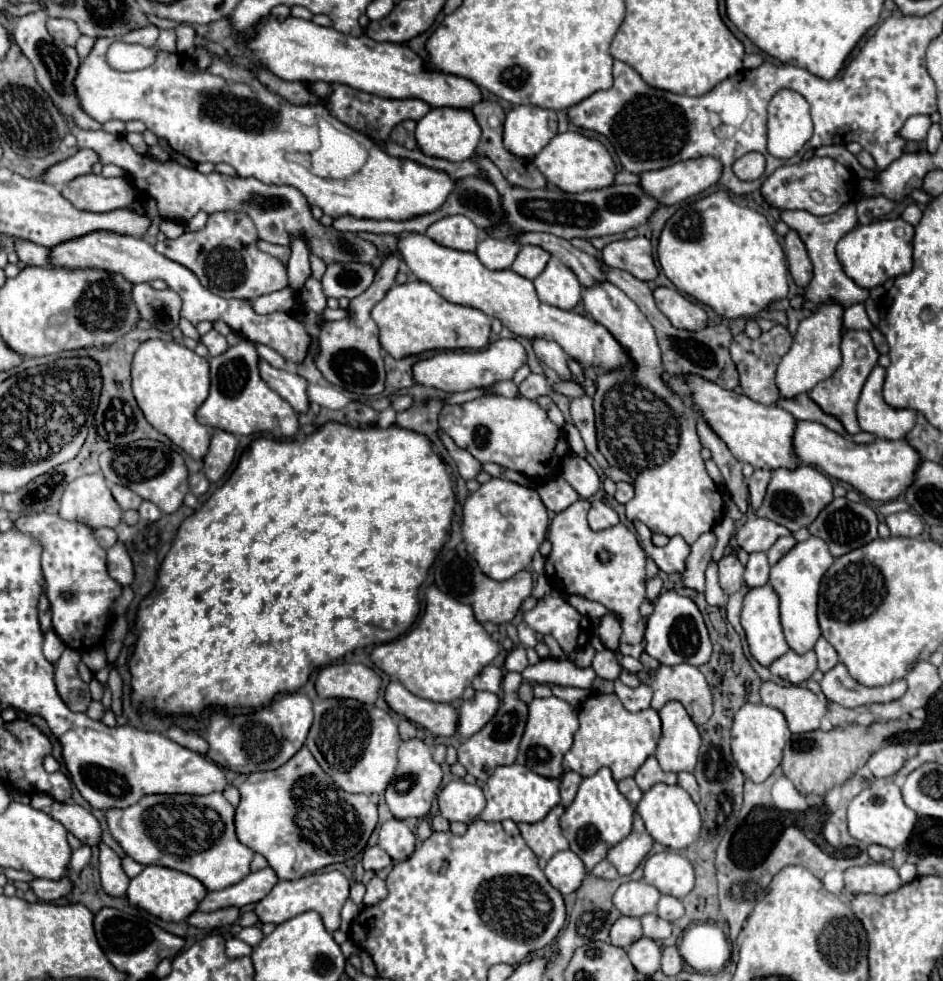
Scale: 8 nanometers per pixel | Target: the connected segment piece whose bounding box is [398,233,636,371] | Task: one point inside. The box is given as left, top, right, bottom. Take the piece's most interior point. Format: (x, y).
(458, 276)

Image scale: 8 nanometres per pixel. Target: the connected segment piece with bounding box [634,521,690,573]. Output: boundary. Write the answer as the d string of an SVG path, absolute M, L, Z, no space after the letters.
M636 521L634 527L640 535L642 549L658 565L658 569L662 569L664 573L682 573L684 571L684 559L688 557L690 547L686 545L686 541L680 535L672 537L666 547L658 547L652 543L652 531L644 523Z

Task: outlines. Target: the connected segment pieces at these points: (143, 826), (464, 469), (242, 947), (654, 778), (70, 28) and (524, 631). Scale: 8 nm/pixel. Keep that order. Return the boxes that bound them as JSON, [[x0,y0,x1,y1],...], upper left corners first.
[[104,793,254,891],[438,429,480,479],[226,937,252,959],[634,757,678,791],[46,17,80,47],[518,621,536,647]]

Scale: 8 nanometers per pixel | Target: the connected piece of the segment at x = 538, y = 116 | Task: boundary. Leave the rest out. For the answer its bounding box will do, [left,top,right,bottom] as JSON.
[504,105,558,159]

